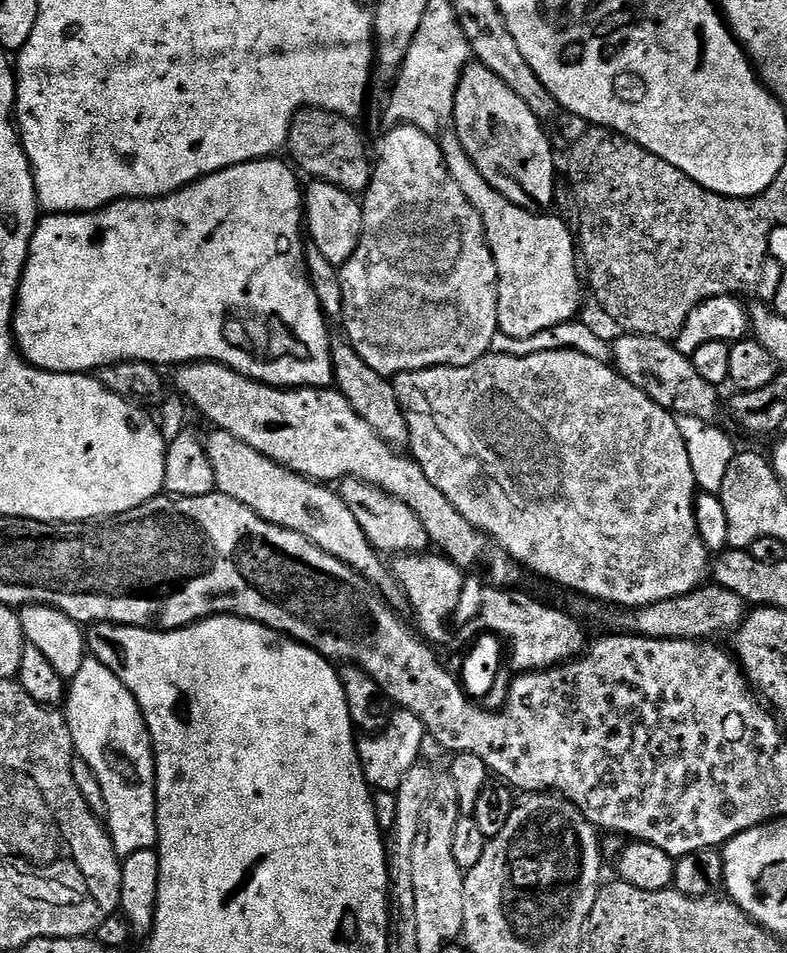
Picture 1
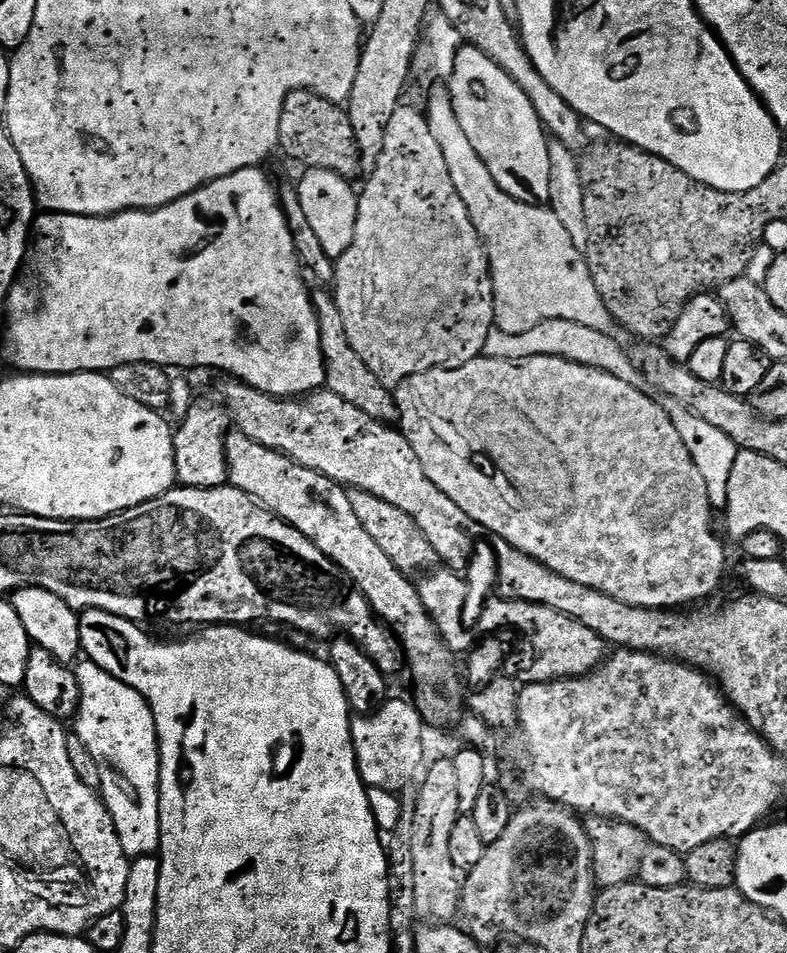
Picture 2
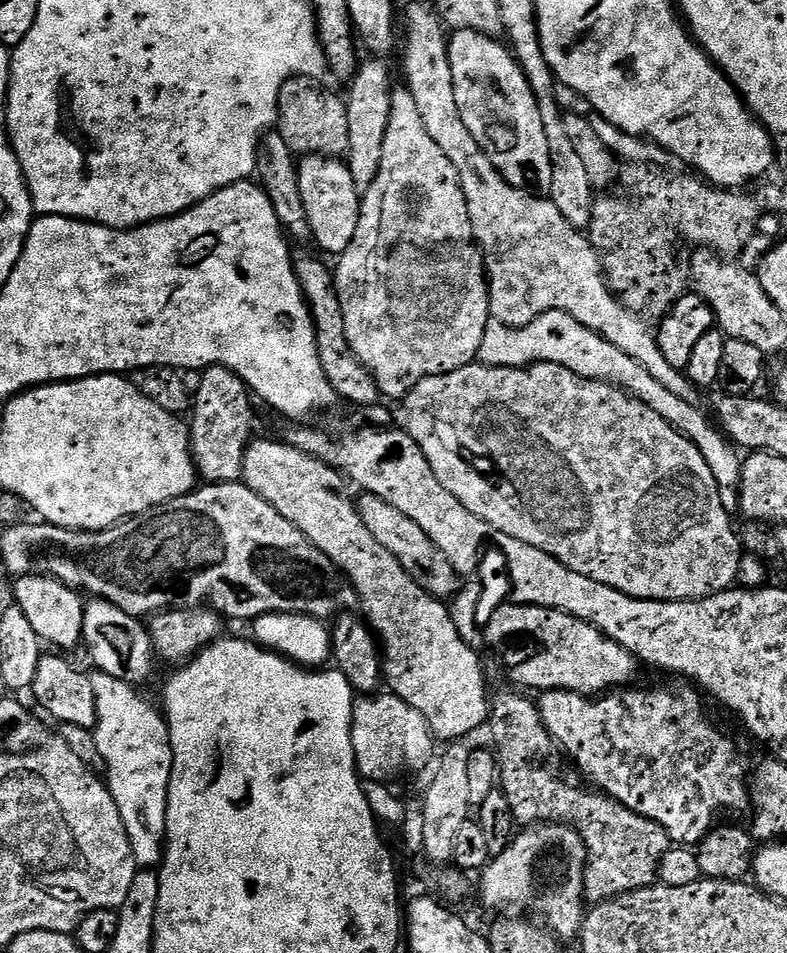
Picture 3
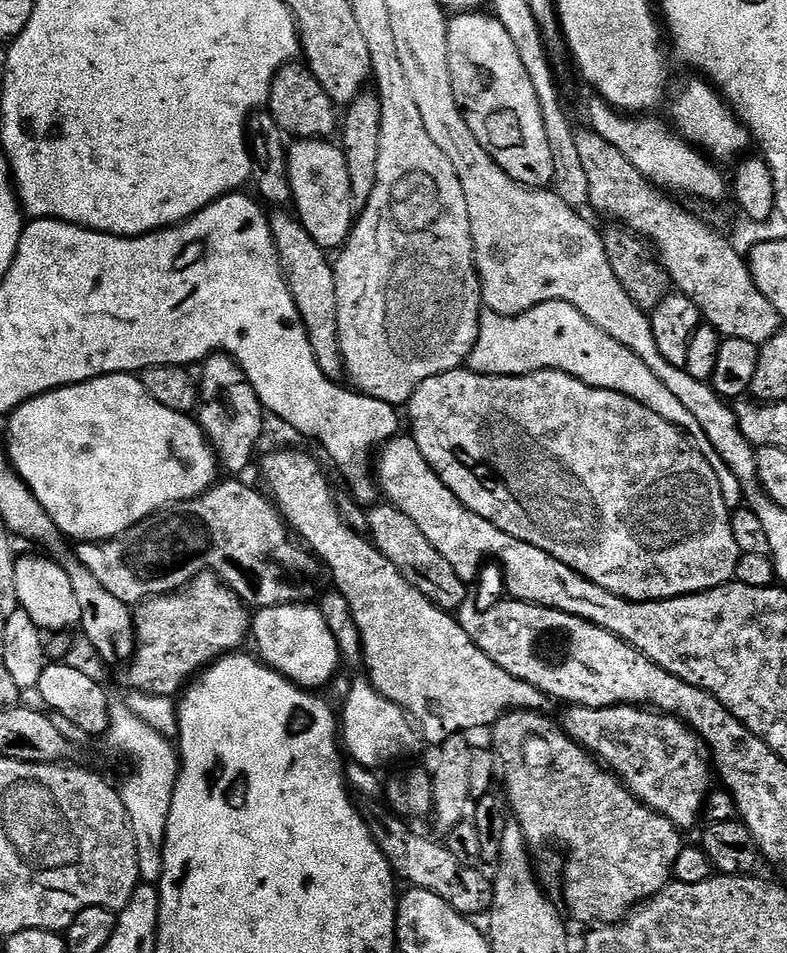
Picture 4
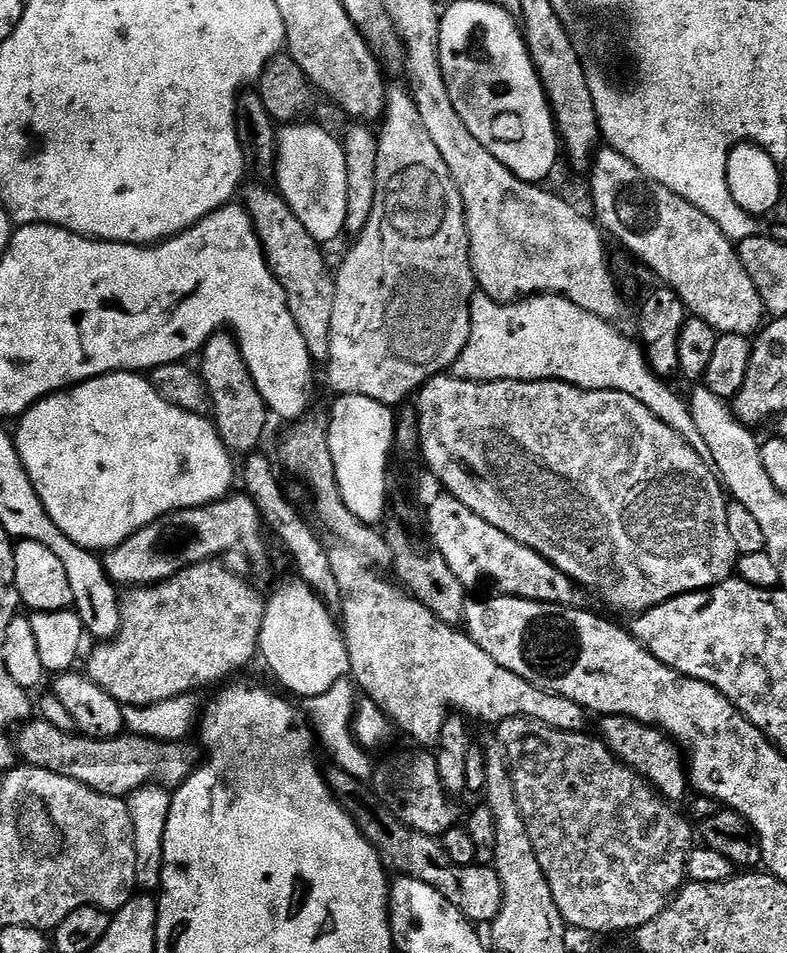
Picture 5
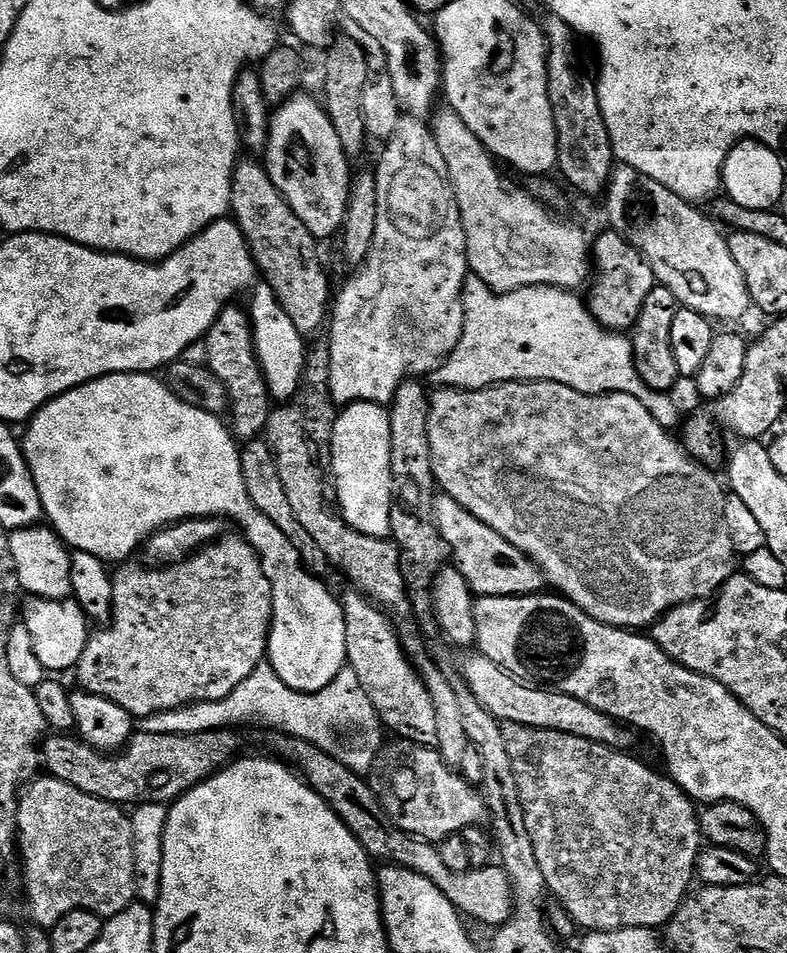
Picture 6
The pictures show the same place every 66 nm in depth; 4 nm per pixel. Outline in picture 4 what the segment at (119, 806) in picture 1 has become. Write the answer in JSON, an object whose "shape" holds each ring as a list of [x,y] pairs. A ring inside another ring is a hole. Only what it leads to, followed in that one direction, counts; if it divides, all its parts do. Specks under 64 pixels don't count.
{"shape":[[[135,690],[127,694],[129,695],[129,709],[118,702],[112,704],[106,741],[108,740],[109,746],[118,755],[132,760],[132,773],[125,778],[124,785],[119,785],[118,791],[126,806],[130,826],[134,830],[134,846],[138,846],[138,870],[141,881],[156,886],[159,885],[164,873],[166,830],[170,822],[170,806],[174,802],[176,780],[180,777],[181,759],[177,745],[173,741],[171,744],[164,737],[177,735],[176,710],[178,704],[170,696],[146,694]]]}

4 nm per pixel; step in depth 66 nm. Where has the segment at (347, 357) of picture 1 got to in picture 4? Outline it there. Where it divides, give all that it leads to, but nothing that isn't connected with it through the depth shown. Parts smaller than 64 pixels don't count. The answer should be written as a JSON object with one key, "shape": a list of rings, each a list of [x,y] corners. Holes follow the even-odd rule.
{"shape":[[[284,210],[273,211],[268,221],[274,246],[278,250],[278,262],[282,266],[282,274],[286,278],[290,294],[298,306],[298,314],[306,326],[310,350],[314,350],[314,362],[318,362],[318,370],[322,370],[328,380],[339,381],[345,375],[345,370],[342,346],[338,338],[336,269],[330,263],[329,253],[320,248],[314,238],[310,238],[310,234],[295,215],[287,216],[288,214]]]}

